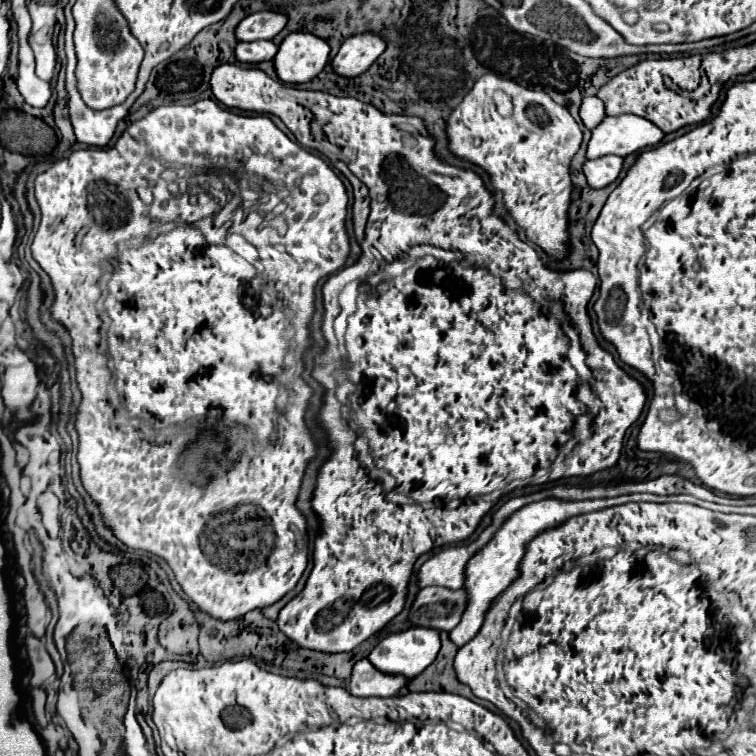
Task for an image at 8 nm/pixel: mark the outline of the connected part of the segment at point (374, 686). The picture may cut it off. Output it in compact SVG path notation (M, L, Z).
M362 658L362 660L358 660L354 664L346 690L352 696L380 696L380 698L388 698L390 694L398 694L400 688L406 682L408 680L402 678L402 676L382 674L366 658Z

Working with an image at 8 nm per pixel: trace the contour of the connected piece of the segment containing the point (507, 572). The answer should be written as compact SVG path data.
M624 496L618 498L594 498L594 500L560 500L560 498L544 498L532 504L522 506L520 510L516 510L510 518L504 520L504 524L498 528L498 532L492 536L492 540L480 548L480 552L476 552L476 556L472 556L466 564L466 578L464 584L466 586L466 610L464 616L460 620L460 624L448 632L448 636L452 638L452 642L456 646L464 646L466 642L470 642L482 622L484 622L484 612L488 610L488 602L492 602L504 588L506 584L512 584L512 580L518 576L518 564L520 558L524 556L524 546L528 540L532 540L536 534L548 530L550 526L558 526L564 520L578 516L578 514L586 514L586 512L596 512L608 506L616 506L616 504L624 504Z

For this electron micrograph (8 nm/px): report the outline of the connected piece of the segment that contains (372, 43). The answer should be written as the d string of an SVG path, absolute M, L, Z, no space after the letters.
M368 32L368 36L352 36L352 40L346 40L340 46L338 54L330 60L330 66L338 76L354 78L364 74L384 50L384 40L372 36L372 32Z

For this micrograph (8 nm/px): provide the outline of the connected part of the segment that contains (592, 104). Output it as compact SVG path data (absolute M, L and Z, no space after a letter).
M588 96L582 100L582 106L580 106L580 118L584 122L584 126L588 130L596 128L602 120L604 120L606 112L604 112L604 102L596 96Z

